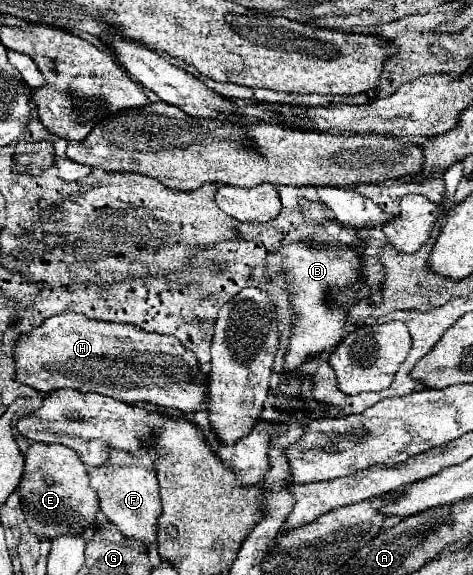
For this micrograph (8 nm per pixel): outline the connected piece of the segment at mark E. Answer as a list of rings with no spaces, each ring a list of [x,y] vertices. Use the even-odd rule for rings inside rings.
[[[35,442],[25,452],[25,474],[17,488],[21,498],[21,510],[27,518],[31,534],[39,540],[53,540],[63,534],[81,534],[85,542],[91,542],[93,534],[101,526],[101,506],[97,490],[89,484],[89,470],[81,456],[61,444]]]

